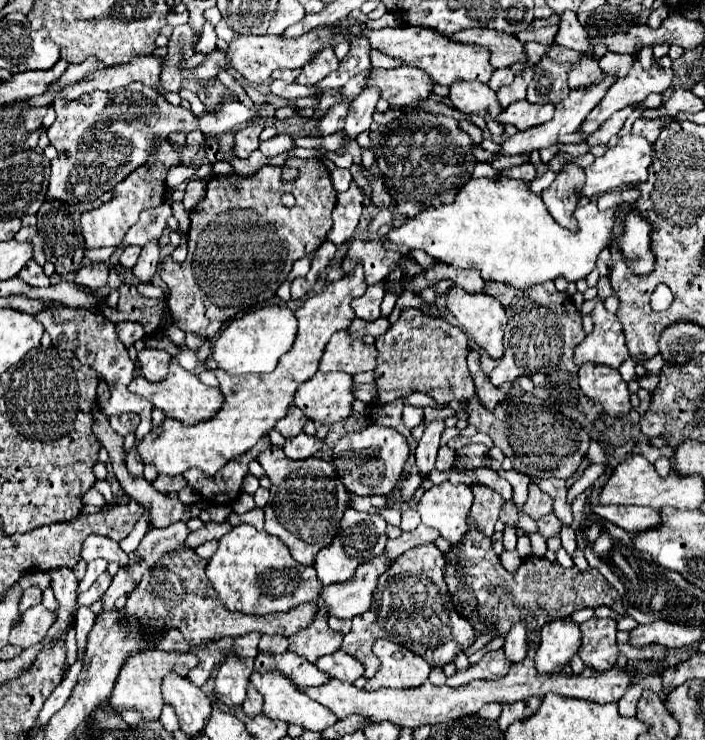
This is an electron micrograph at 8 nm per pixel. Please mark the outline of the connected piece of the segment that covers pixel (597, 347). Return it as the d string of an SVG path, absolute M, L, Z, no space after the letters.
M597 303L593 311L601 311L601 317L593 317L593 333L587 335L579 347L575 347L575 363L593 363L619 369L629 355L623 333L613 331L613 325L619 325L619 319L617 315L607 313L601 303Z

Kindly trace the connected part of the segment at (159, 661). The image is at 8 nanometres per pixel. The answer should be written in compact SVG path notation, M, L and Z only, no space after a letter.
M147 651L147 655L135 655L131 659L127 659L127 663L123 665L115 689L109 697L111 707L115 707L117 711L125 711L125 709L135 709L141 711L147 719L159 719L161 709L165 705L163 695L161 695L161 681L167 673L177 673L181 677L187 677L187 673L197 667L199 659L193 653L175 653L175 651Z

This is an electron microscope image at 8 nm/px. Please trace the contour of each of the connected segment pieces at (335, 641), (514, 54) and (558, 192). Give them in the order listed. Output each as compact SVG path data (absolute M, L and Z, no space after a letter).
M319 609L319 613L315 615L313 621L315 623L309 629L303 629L303 631L288 637L288 650L299 653L309 663L317 663L319 657L335 653L341 647L341 641L343 641L343 637L339 633L329 629L327 609Z
M471 29L471 31L459 31L459 35L453 35L451 39L487 47L491 51L491 65L495 69L505 69L511 67L513 63L527 63L525 45L515 35L503 35L499 31L487 31L487 29Z
M567 161L557 171L557 177L551 183L551 187L541 193L541 199L551 211L553 219L557 223L563 223L563 227L575 227L573 211L581 197L581 187L583 187L583 169L577 163Z

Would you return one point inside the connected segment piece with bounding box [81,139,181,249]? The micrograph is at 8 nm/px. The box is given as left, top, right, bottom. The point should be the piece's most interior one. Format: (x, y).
(106, 226)

